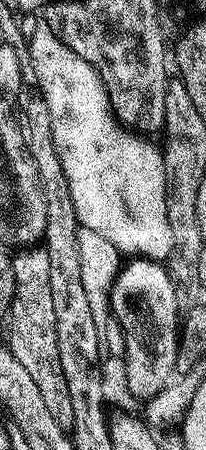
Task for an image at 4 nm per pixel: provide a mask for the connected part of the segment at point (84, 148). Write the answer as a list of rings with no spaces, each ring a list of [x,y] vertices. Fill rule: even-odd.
[[[39,23],[31,33],[31,42],[27,41],[25,46],[31,60],[33,79],[39,84],[35,85],[48,105],[52,119],[52,141],[68,181],[69,195],[80,226],[97,231],[97,235],[109,239],[109,243],[113,243],[120,254],[166,262],[166,257],[172,256],[174,243],[167,220],[167,175],[163,167],[163,155],[156,142],[154,145],[138,137],[137,132],[115,122],[111,114],[111,101],[107,98],[108,86],[99,70],[74,53],[68,45],[61,43],[61,39],[57,39],[47,24]],[[115,137],[127,137],[127,161],[115,161]]]

